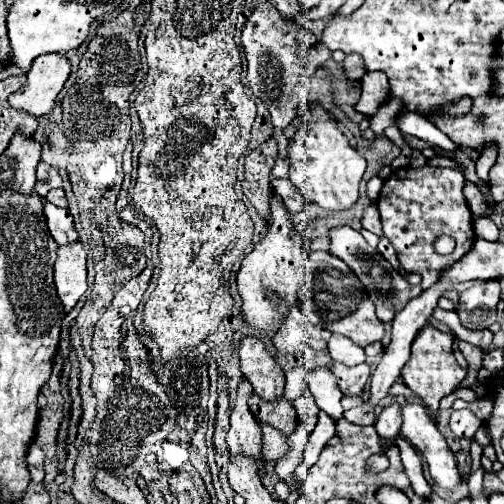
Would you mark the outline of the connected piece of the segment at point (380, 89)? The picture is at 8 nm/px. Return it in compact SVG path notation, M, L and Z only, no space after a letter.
M368 72L362 78L362 94L354 108L366 116L374 116L386 98L388 98L386 74L384 72Z

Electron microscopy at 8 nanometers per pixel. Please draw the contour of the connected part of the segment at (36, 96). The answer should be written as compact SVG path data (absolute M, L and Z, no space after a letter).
M66 54L38 56L38 60L34 60L32 68L26 74L28 80L24 88L10 96L10 104L34 116L48 114L70 76L70 70L72 66Z

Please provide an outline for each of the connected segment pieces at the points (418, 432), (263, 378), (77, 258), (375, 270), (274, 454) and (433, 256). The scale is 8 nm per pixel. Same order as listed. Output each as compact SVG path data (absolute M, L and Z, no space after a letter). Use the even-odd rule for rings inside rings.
M402 404L402 436L412 442L422 456L428 460L432 480L442 488L454 488L460 480L456 456L448 448L444 436L430 416L426 416L426 408L422 404Z
M246 338L238 350L242 374L262 400L274 402L282 396L286 380L280 364L270 356L266 346L256 338Z
M80 242L58 248L58 260L54 264L54 284L64 310L70 312L78 304L80 296L88 290L86 250Z
M338 226L334 230L330 230L330 238L332 238L332 244L330 244L330 250L334 256L338 256L342 262L346 262L352 272L360 278L360 282L364 284L366 292L370 294L370 298L374 300L376 304L376 314L382 322L390 322L394 318L396 312L400 312L408 300L412 298L412 292L410 292L410 284L408 280L398 274L388 260L384 260L384 256L380 252L376 252L374 248L368 246L368 242L362 238L360 232L352 230L350 226Z
M262 426L262 442L262 454L266 456L266 460L280 460L288 452L288 438L282 436L276 428Z
M443 167L432 168L400 168L392 172L392 176L384 182L378 198L378 210L382 216L384 236L396 250L400 266L408 274L422 276L422 288L428 290L434 286L444 272L444 268L458 262L474 244L472 230L472 212L464 198L464 174L455 169ZM438 236L452 236L456 240L456 248L448 256L440 256L434 250L434 240Z

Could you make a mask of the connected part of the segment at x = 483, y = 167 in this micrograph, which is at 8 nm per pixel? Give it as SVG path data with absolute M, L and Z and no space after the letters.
M488 148L486 152L482 152L482 156L480 156L478 162L476 162L476 174L478 174L478 178L480 178L482 182L486 182L488 186L490 186L488 170L494 166L494 162L496 162L496 152L494 152L494 148Z

